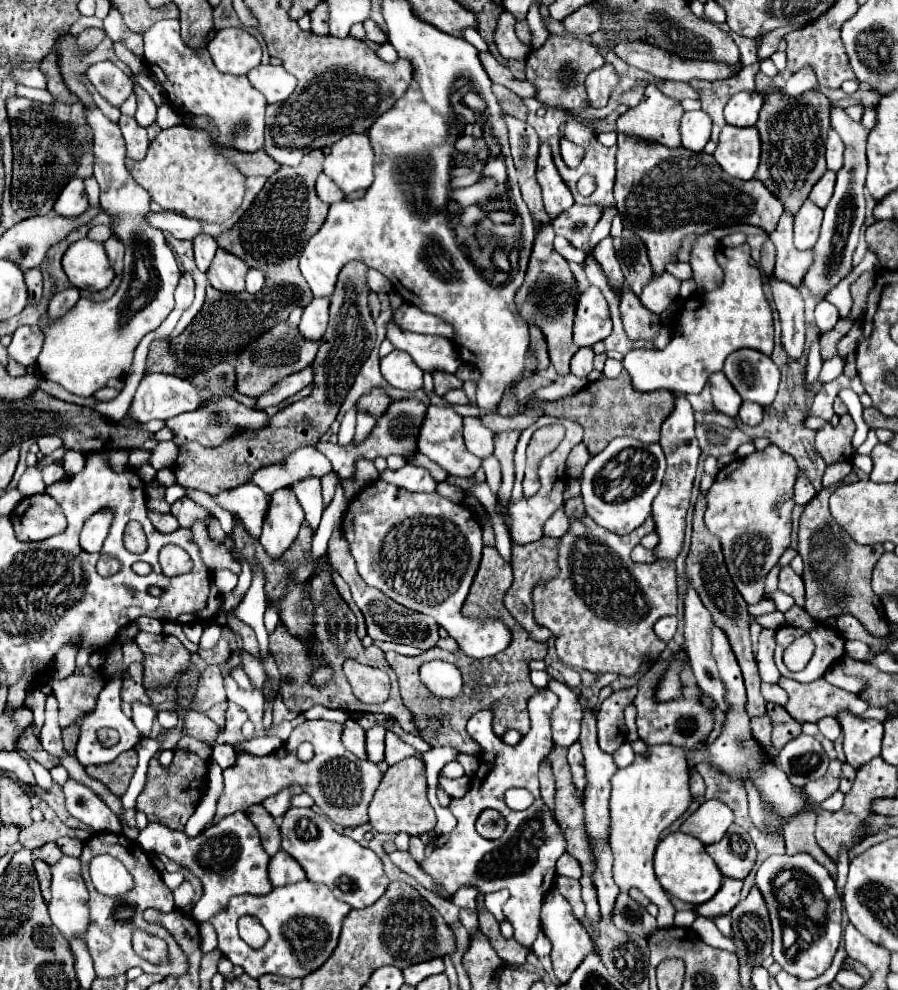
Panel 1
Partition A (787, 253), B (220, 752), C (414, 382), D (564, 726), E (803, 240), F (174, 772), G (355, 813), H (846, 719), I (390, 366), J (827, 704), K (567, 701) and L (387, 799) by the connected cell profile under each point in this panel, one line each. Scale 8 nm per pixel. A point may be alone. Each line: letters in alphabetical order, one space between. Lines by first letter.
A
B
C I
D K
E
F
G
H
J
L

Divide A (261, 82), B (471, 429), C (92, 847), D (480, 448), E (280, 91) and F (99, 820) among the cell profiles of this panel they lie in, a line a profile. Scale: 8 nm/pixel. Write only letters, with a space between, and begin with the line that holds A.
A E
B D
C
F

